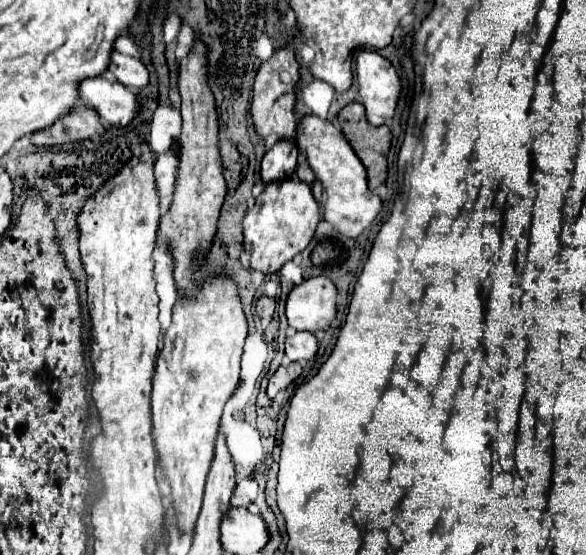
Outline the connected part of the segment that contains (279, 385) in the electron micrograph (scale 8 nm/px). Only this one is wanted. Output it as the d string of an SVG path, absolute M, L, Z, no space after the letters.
M280 365L280 367L272 373L272 377L270 377L270 381L268 381L268 397L274 399L280 391L284 391L284 389L292 383L292 379L294 379L294 375L292 375L290 367Z

